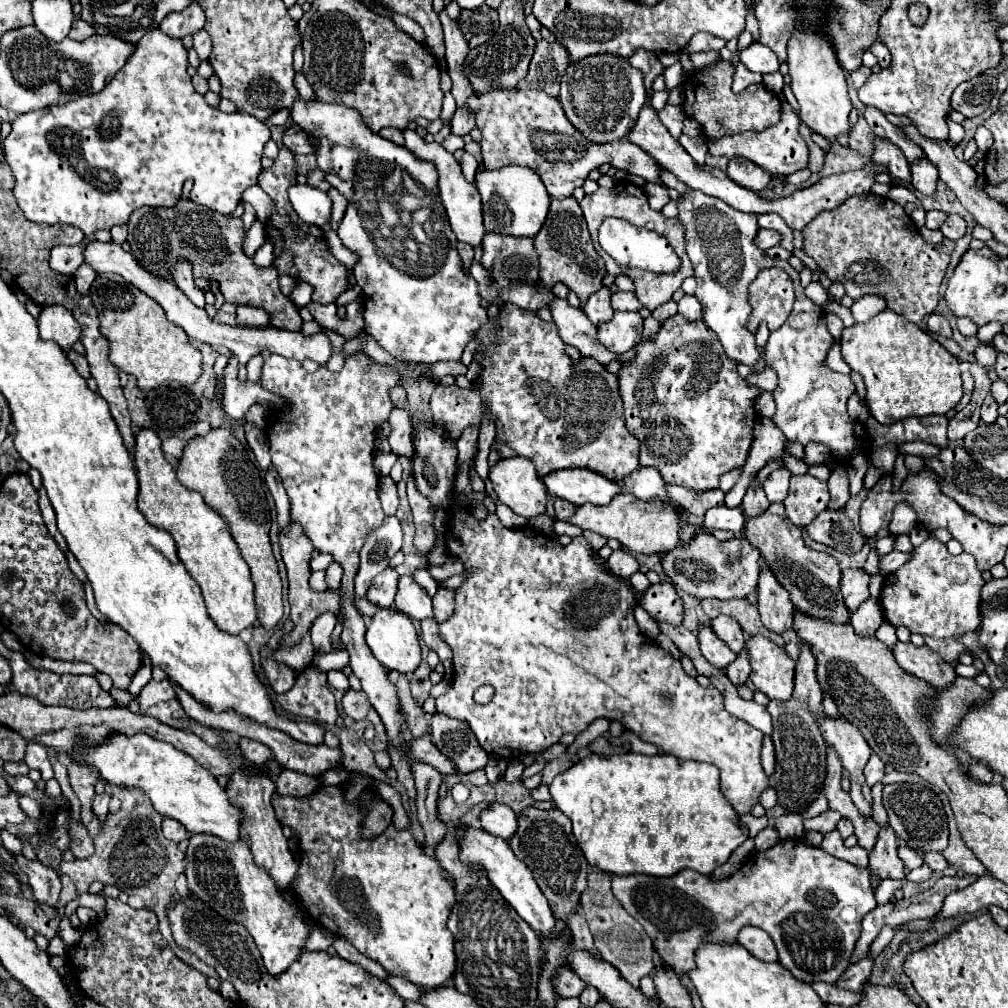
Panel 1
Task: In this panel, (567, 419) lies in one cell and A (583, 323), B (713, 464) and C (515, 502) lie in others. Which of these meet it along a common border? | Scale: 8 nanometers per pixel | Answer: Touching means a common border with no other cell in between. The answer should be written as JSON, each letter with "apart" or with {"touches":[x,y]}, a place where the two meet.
{"A":{"touches":[558,333]},"B":{"touches":[625,421]},"C":{"touches":[529,460]}}

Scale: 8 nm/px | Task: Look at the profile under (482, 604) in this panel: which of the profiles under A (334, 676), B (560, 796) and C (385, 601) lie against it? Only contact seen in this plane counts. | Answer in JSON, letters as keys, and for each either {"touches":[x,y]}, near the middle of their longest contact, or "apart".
{"A":"apart","B":{"touches":[719,776]},"C":"apart"}

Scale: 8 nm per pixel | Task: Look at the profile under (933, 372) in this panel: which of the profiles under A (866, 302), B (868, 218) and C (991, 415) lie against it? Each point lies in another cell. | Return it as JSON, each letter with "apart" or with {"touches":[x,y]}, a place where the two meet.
{"A":{"touches":[872,316]},"B":{"touches":[903,317]},"C":"apart"}

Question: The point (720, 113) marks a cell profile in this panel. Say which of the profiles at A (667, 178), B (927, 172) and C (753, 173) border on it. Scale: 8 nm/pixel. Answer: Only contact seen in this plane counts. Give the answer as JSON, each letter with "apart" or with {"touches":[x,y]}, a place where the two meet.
{"A":"apart","B":"apart","C":"apart"}

